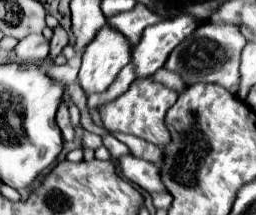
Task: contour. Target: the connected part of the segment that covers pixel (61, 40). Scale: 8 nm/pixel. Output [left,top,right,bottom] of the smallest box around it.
[49,27,69,59]

